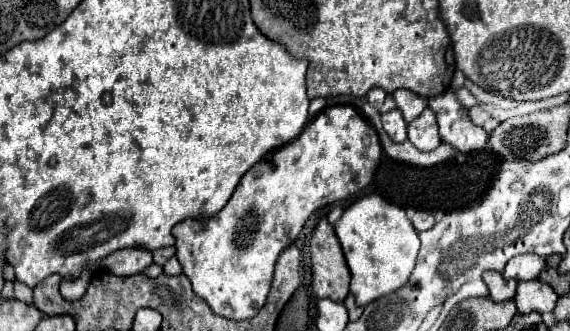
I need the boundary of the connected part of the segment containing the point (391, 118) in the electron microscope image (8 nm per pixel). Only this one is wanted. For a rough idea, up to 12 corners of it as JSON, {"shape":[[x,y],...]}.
{"shape":[[401,110],[383,114],[383,128],[393,142],[407,140]]}

